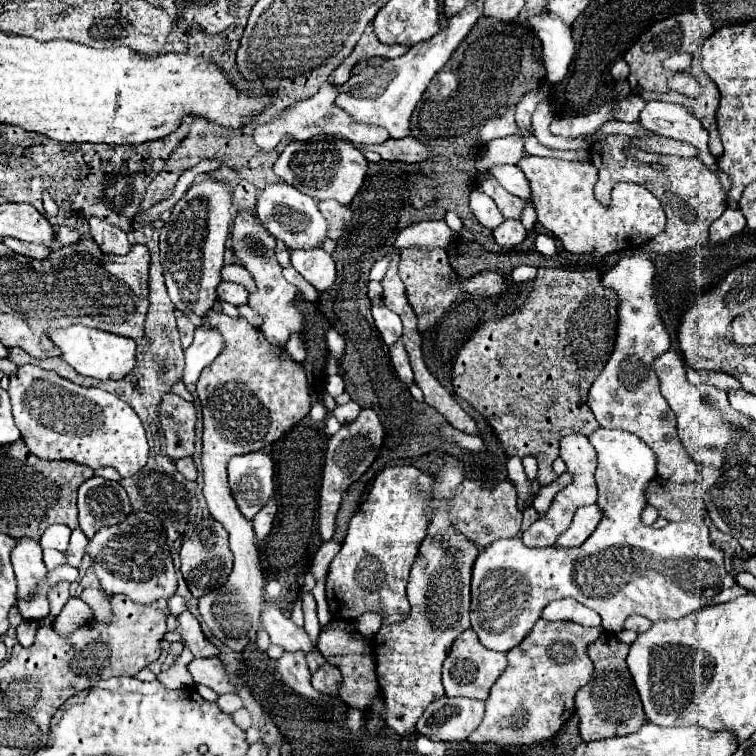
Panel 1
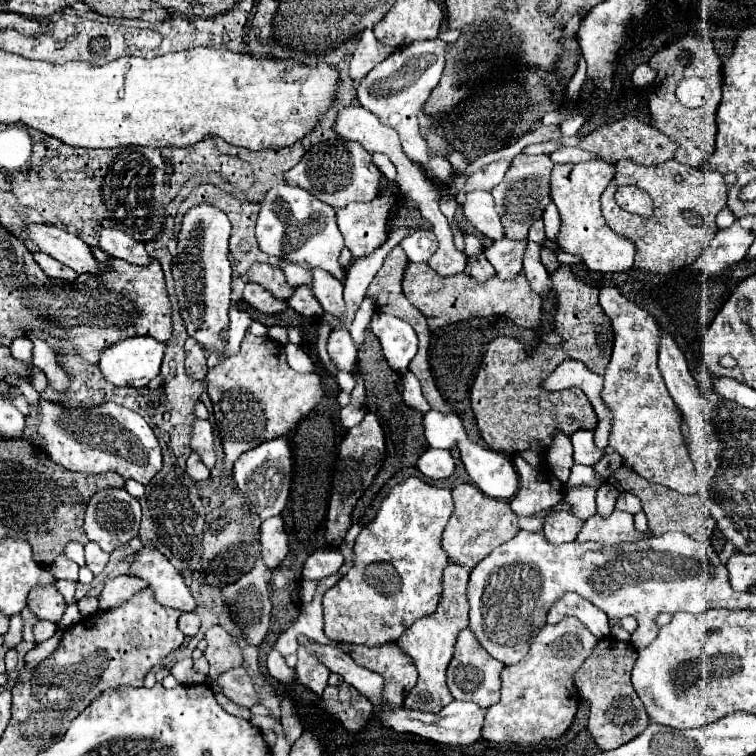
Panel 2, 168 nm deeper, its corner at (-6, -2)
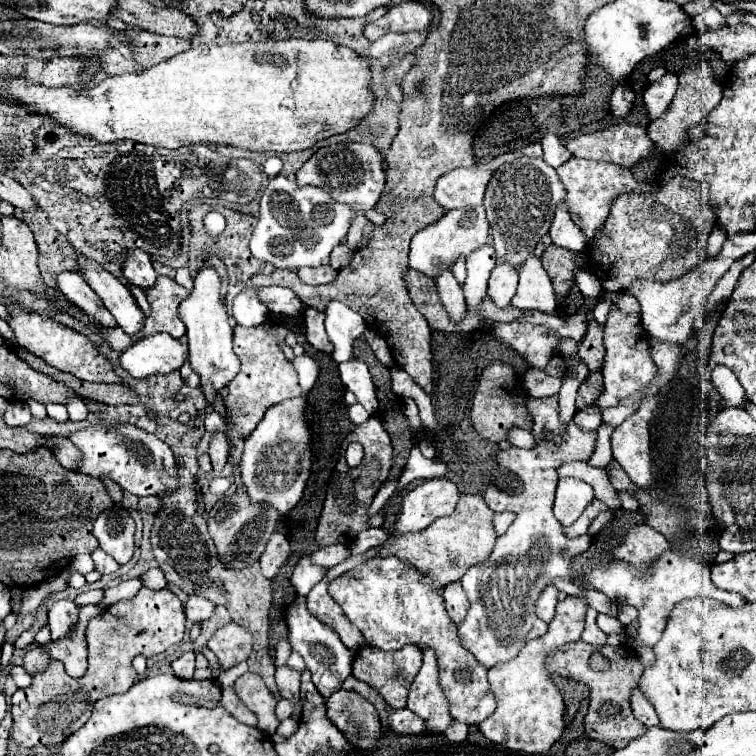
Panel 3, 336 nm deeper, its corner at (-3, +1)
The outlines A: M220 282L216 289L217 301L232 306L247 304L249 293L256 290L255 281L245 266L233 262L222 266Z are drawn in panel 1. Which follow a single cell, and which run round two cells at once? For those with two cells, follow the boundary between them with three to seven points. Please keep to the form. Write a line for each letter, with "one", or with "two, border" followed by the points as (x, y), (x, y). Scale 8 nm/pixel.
A: two, border (223, 280), (241, 284), (248, 293)

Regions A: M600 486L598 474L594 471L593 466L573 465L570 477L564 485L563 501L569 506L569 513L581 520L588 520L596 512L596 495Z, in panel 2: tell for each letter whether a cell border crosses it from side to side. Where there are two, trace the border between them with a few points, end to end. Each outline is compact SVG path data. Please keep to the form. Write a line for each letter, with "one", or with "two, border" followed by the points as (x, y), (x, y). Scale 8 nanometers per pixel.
A: two, border (564, 486), (587, 484), (594, 485), (597, 488)

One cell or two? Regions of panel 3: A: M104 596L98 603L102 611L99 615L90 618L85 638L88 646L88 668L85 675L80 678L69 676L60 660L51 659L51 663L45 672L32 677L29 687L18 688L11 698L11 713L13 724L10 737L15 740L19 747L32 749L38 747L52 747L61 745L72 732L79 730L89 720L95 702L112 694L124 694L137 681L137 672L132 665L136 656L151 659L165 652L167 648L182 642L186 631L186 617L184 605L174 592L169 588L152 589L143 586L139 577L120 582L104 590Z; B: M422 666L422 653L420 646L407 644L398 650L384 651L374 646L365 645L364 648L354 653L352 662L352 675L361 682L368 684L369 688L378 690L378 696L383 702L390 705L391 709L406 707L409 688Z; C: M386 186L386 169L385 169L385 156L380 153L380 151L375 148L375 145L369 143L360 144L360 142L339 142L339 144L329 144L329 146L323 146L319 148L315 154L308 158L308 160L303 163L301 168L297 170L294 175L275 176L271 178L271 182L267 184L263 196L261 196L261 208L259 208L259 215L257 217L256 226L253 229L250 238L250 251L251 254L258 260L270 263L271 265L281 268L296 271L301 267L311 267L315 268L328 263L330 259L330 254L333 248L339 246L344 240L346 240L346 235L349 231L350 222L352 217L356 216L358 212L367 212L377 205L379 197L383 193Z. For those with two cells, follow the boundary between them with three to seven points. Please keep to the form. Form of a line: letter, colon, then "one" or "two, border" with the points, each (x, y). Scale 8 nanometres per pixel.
A: two, border (143, 586), (135, 595), (117, 601), (102, 609)
B: one
C: two, border (294, 175), (299, 185), (310, 184), (320, 187), (333, 199), (344, 203), (356, 212)

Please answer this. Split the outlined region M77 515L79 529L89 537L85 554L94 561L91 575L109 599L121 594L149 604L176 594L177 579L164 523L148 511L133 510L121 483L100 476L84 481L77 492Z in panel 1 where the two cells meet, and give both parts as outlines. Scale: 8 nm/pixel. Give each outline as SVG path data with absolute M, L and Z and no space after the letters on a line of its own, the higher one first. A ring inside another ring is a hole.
M92 476L77 492L79 529L93 537L100 528L124 522L133 511L128 495L118 481Z
M133 510L124 522L100 528L88 539L85 554L92 557L91 575L109 599L121 594L136 603L149 604L176 594L177 579L164 523L148 511Z

